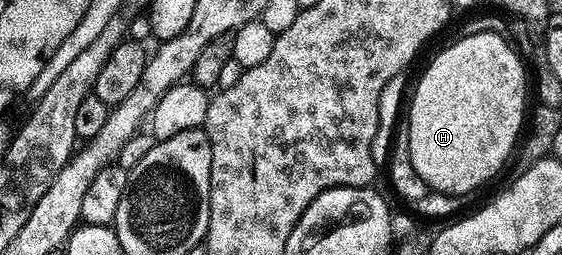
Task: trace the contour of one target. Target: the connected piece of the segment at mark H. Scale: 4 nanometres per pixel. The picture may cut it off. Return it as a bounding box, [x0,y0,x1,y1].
[408,33,527,195]

